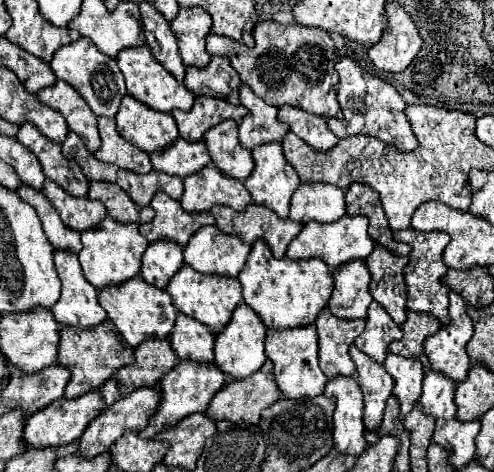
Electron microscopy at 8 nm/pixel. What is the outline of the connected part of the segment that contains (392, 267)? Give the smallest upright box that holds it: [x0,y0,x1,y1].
[366,246,406,326]

